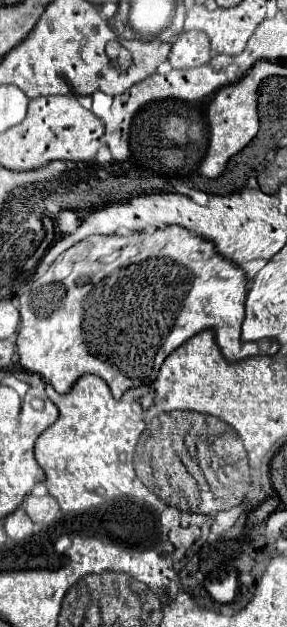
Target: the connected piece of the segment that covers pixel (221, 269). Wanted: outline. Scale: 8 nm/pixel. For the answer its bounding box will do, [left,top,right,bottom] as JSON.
[16,225,260,399]

